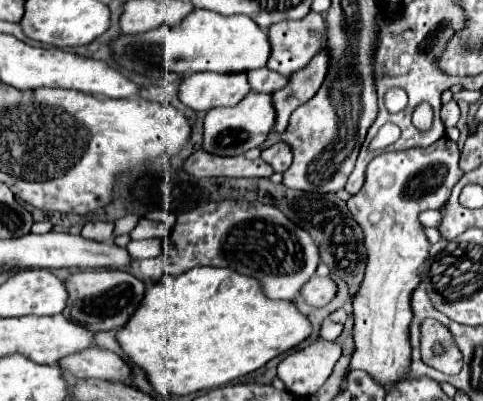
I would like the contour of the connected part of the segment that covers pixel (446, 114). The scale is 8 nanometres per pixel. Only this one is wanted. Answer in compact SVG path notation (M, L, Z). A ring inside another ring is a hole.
M452 99L452 103L446 103L446 105L443 105L440 111L440 117L446 128L454 127L460 119L458 103Z

